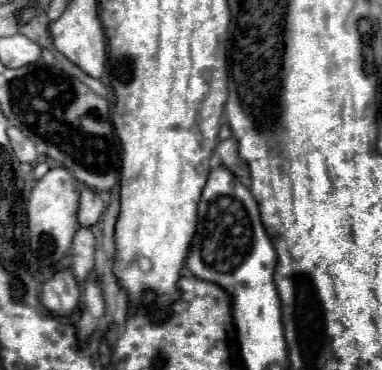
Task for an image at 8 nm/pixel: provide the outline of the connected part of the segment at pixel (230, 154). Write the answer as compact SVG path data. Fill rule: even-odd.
M233 136L227 138L227 140L221 140L221 142L217 144L215 152L217 152L221 164L223 164L225 168L229 168L237 178L247 178L247 176L249 176L249 168L247 168L247 164L239 158L239 154L237 154L237 140L235 140Z

